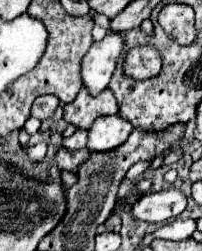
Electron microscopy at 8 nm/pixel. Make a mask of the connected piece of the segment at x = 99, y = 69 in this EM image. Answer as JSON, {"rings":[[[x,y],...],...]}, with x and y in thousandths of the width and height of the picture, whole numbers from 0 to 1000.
{"rings":[[[535,127],[515,159],[465,167],[406,239],[406,327],[446,359],[446,375],[505,367],[574,279],[574,247],[594,239],[614,199],[614,135]]]}

